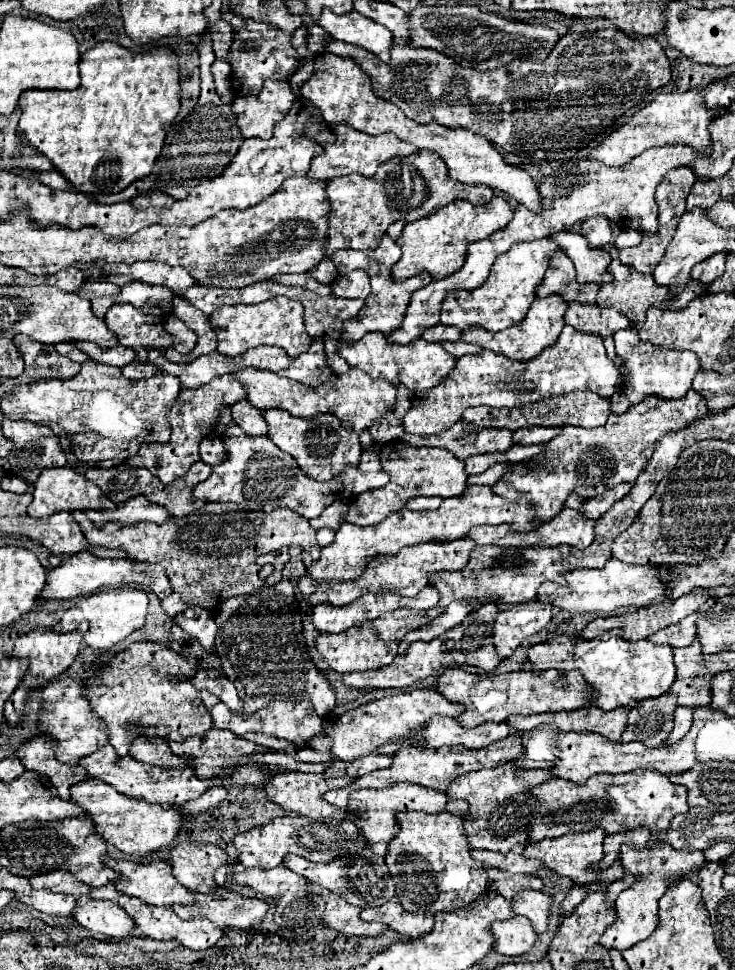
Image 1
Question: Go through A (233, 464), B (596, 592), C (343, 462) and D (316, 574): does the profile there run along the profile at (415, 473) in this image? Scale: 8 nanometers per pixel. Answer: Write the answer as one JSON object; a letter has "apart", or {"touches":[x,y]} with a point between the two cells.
{"A":{"touches":[383,471]},"B":"apart","C":"apart","D":{"touches":[373,524]}}

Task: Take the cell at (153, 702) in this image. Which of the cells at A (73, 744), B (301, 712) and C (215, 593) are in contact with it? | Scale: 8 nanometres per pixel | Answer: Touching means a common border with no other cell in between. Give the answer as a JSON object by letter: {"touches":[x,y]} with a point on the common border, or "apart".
{"A":{"touches":[95,712]},"B":{"touches":[211,718]},"C":"apart"}

